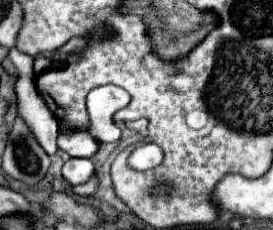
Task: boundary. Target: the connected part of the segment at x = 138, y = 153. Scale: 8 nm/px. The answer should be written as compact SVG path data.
M145 144L138 147L130 156L128 166L138 171L154 168L161 164L163 152L156 144Z

